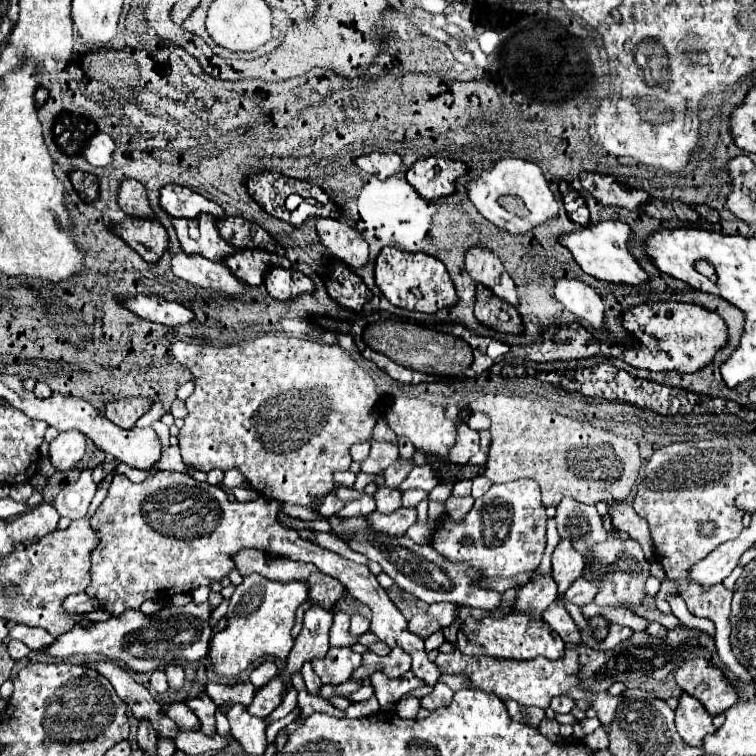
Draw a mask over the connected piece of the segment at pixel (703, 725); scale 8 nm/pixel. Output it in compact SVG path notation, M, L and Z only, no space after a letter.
M689 694L679 696L679 706L675 710L675 724L679 736L689 746L699 746L707 734L713 734L717 728L713 726L713 716L703 708L703 704Z

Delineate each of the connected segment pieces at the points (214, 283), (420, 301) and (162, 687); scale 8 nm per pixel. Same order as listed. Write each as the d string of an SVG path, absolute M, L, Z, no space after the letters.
M173 254L171 256L171 272L195 286L211 288L225 292L229 296L243 294L243 282L237 280L223 262L211 262L199 254Z
M383 248L375 262L375 284L379 286L383 296L397 308L433 314L439 308L447 308L457 302L455 286L443 262L423 252L413 254L413 252L403 252L397 248Z
M155 670L153 674L151 674L151 688L155 690L155 692L165 692L167 688L169 688L169 684L167 684L167 676L165 676L165 672L163 670Z

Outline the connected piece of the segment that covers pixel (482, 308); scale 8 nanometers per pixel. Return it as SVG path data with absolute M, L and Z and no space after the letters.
M477 286L475 298L477 298L475 300L475 318L481 324L495 328L499 332L511 332L511 334L517 334L523 330L517 308L497 298L491 290L487 290L485 286Z

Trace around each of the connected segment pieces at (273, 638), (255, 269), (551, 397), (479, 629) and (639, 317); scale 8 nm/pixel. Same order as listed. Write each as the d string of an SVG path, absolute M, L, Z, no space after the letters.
M261 574L247 576L231 596L227 610L227 630L211 638L211 662L219 676L237 676L247 670L255 658L277 656L287 658L293 648L291 628L295 624L297 608L309 600L307 582L279 582L263 578Z
M237 250L237 254L231 254L223 260L227 262L227 266L231 266L231 272L237 278L243 278L243 282L251 286L261 286L263 276L271 266L291 268L291 262L287 258L269 254L265 250Z
M511 378L505 380L505 390L493 390L481 394L483 412L491 418L491 448L489 460L485 464L485 476L491 482L509 482L519 478L531 478L539 484L543 492L545 506L557 506L563 496L571 496L583 504L597 504L597 502L623 502L631 492L639 468L639 448L633 438L621 434L617 430L625 430L623 422L601 422L587 416L587 406L591 398L583 394L571 394L559 386L543 382L539 378Z
M505 614L505 616L483 616L473 618L467 616L459 628L457 648L467 656L495 656L495 658L511 658L511 660L531 660L537 656L545 656L549 660L557 660L563 656L563 640L557 632L553 632L541 618L531 618L529 614Z
M643 302L621 312L621 324L635 336L637 348L625 352L625 362L635 368L655 372L683 372L691 374L709 364L715 352L727 342L727 328L723 318L687 302Z

